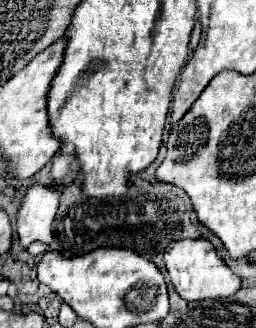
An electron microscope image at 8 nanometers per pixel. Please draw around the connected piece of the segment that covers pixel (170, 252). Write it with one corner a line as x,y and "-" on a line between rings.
204,238
172,242
164,252
164,262
166,262
166,270
170,274
170,280
176,292
188,302
228,298
240,290
240,278
224,264
216,248

